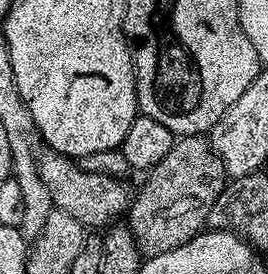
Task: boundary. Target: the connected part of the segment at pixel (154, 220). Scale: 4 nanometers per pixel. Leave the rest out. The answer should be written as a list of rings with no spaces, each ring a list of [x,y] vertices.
[[[202,137],[179,138],[172,145],[172,149],[168,149],[164,161],[160,161],[160,165],[153,167],[143,179],[146,180],[143,181],[142,188],[137,188],[134,201],[130,205],[128,226],[138,250],[146,257],[168,253],[168,249],[176,249],[195,239],[203,230],[204,221],[209,220],[212,205],[218,202],[220,193],[228,183],[226,170],[214,155],[209,142]]]

